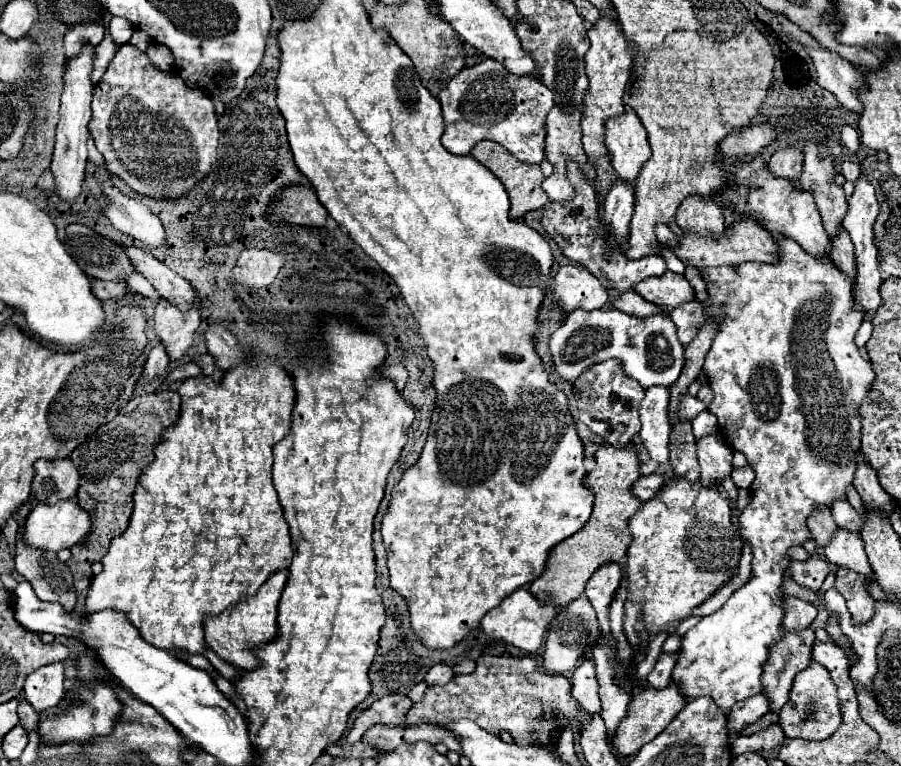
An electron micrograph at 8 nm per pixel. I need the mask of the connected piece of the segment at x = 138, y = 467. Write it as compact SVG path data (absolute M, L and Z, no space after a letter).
M162 390L154 394L134 396L118 416L98 428L94 436L82 442L72 454L72 462L80 472L80 488L78 488L78 504L90 512L92 528L90 532L72 546L72 556L66 562L70 572L74 574L74 588L78 592L90 586L92 564L100 562L112 538L122 534L128 526L128 518L132 514L132 496L138 482L138 476L154 460L154 444L160 440L160 434L178 420L180 414L180 394L174 390Z

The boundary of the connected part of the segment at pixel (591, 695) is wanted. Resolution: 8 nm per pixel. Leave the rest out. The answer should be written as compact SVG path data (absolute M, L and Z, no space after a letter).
M584 660L572 676L572 696L578 702L578 708L586 714L600 714L600 694L598 694L598 680L594 672L594 664L590 660Z

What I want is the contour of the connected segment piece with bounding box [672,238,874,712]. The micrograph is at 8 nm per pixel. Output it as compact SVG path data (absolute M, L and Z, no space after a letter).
M778 238L778 262L776 264L760 264L760 262L744 262L738 266L718 266L718 268L700 268L700 274L704 280L712 280L710 286L706 288L708 298L702 302L706 320L714 320L718 324L718 332L712 338L712 346L710 352L706 354L706 362L704 362L704 372L708 374L708 382L710 388L714 392L714 400L710 402L708 410L718 418L718 430L720 434L726 438L726 442L732 446L732 450L738 450L746 456L750 468L756 472L754 484L750 486L750 494L752 494L752 502L742 510L740 514L740 534L744 540L750 542L754 558L752 558L752 578L748 584L744 584L742 588L738 588L730 600L714 614L704 616L694 628L690 628L686 632L686 636L682 638L682 646L678 652L678 664L674 666L672 672L672 680L674 684L678 684L680 692L686 698L700 698L700 696L710 696L718 706L724 708L724 712L730 712L730 708L740 702L746 700L754 694L762 692L762 666L768 660L768 652L770 652L770 644L774 644L776 640L780 640L782 636L782 618L784 618L784 596L780 594L780 586L784 580L786 570L790 568L790 558L788 558L788 548L794 544L802 544L804 540L810 540L810 530L806 528L806 518L810 516L810 512L814 510L814 506L826 504L830 506L838 496L846 496L846 486L852 484L852 476L856 472L856 452L860 450L860 416L858 416L858 408L866 396L866 392L870 390L872 382L874 382L874 372L872 372L872 364L868 360L864 360L854 344L854 334L860 328L864 314L856 312L852 306L852 280L844 274L838 272L838 268L834 266L834 262L828 256L812 256L808 254L800 244L796 244L790 238Z

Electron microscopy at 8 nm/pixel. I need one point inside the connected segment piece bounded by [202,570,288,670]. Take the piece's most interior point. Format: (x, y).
(252, 622)

